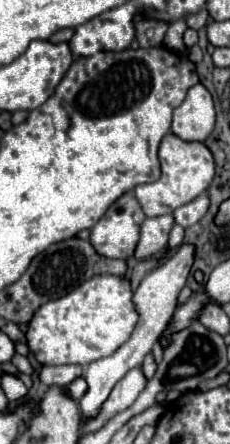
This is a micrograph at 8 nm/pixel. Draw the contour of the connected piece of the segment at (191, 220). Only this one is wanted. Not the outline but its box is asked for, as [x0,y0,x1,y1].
[173,195,209,227]

